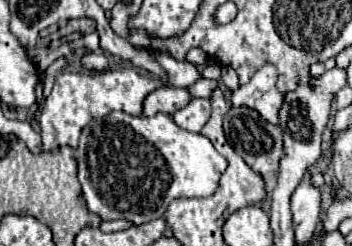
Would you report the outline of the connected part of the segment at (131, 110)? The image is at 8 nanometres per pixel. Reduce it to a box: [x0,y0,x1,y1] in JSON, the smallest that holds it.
[40,68,162,150]

